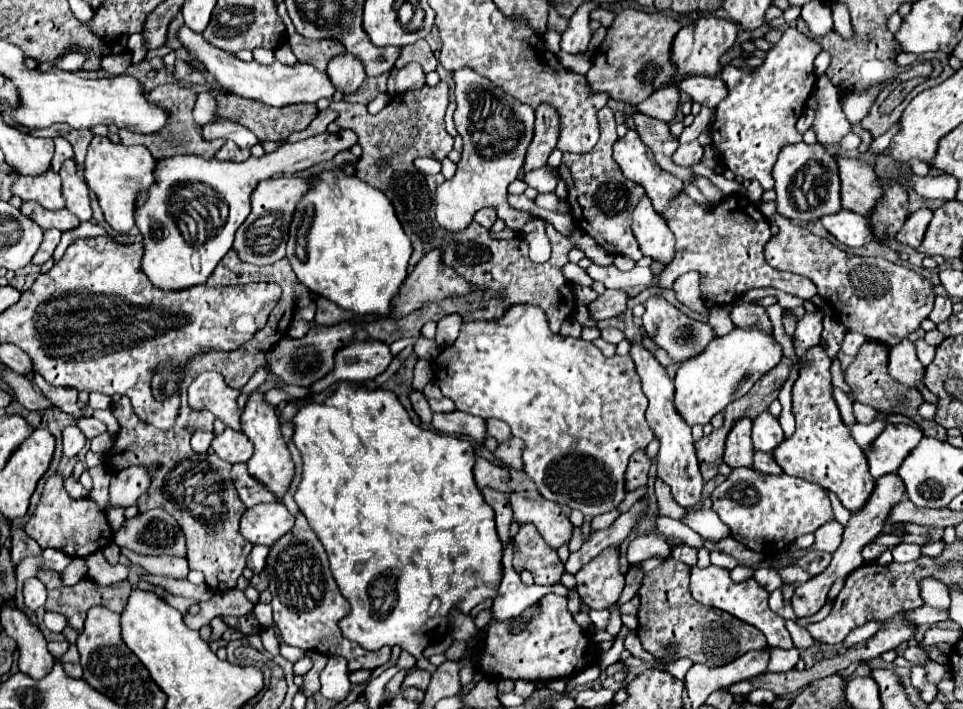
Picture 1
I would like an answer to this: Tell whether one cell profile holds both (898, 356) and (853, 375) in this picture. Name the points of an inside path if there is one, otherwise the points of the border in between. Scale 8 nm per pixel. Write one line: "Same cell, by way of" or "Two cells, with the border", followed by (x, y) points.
Two cells, with the border (890, 349), (888, 371), (891, 375), (891, 378), (893, 378), (893, 380), (896, 380), (899, 384), (904, 384), (906, 387), (919, 389)

